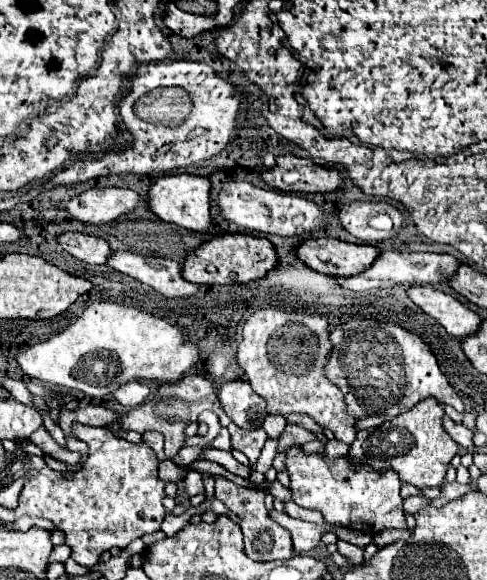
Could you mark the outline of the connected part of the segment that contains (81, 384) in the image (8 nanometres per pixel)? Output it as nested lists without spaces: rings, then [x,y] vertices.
[[[94,302],[66,330],[24,348],[16,362],[30,378],[74,388],[102,400],[128,380],[174,382],[182,378],[198,362],[198,346],[186,342],[176,326],[148,312],[114,302]]]

